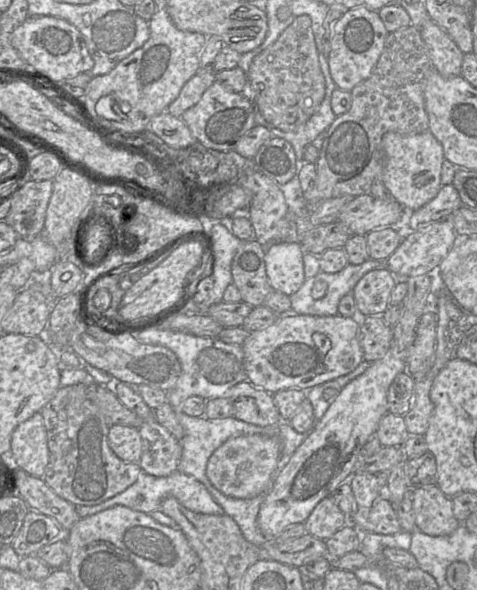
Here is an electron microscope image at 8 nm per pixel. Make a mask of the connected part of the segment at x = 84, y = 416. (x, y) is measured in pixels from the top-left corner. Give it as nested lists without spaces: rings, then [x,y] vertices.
[[[86,385],[61,386],[40,412],[44,420],[49,448],[49,463],[43,480],[58,496],[74,506],[93,506],[122,493],[137,481],[142,469],[139,464],[124,462],[111,450],[108,444],[110,425],[100,409],[87,399]]]

